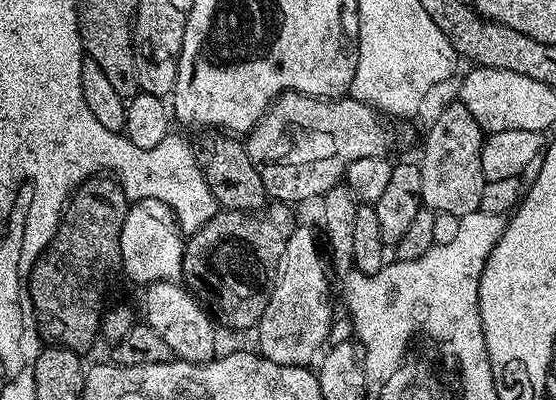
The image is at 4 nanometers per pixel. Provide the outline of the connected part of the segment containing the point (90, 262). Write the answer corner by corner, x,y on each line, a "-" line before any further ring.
95,175
83,181
73,193
70,194
70,200
67,201
65,209
62,211
62,217
58,220
58,229
54,232
54,237
50,240
50,246
42,252
42,256
34,262
32,267
31,282
28,286
30,291
30,298
32,299
32,307
34,308
34,318
38,324
38,332
43,342
51,345
65,345
78,347
78,344
90,345
94,341
94,336
99,336
102,328
102,318
104,314
104,306
102,307
102,300
106,297
106,284
110,281
110,272
115,268
119,268
121,262
120,249
120,233
121,227
124,226
124,219
128,208
128,198
126,192
121,185
114,180
110,175

